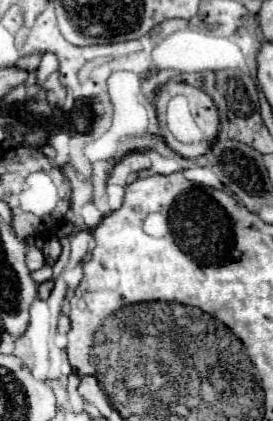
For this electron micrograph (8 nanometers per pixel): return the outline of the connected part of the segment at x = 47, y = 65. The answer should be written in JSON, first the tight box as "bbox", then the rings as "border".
{"bbox":[38,53,58,83],"border":[[[46,53],[42,57],[42,63],[38,67],[38,83],[42,83],[48,75],[52,75],[54,71],[58,71],[58,59],[56,57],[50,57],[50,53]]]}

